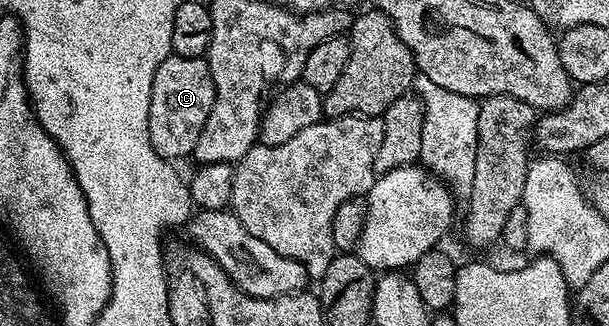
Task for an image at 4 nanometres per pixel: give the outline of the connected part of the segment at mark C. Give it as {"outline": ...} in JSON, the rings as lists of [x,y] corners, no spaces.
{"outline":[[[170,54],[160,69],[156,69],[156,77],[152,81],[152,97],[148,105],[148,133],[152,149],[171,161],[179,161],[185,155],[193,156],[196,141],[200,141],[213,104],[214,82],[209,62],[205,58]]]}

